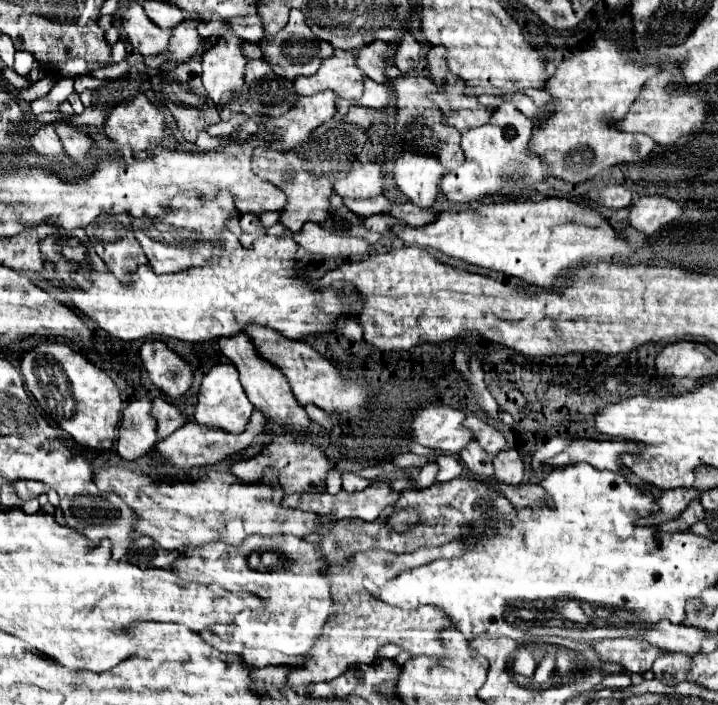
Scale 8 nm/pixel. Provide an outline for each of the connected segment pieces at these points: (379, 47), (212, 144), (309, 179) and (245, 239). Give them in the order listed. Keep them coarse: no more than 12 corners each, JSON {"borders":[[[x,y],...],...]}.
{"borders":[[[376,40],[356,52],[358,66],[378,83],[386,78],[389,44]],[[206,131],[195,142],[199,151],[217,149],[232,137],[210,137]],[[292,172],[280,222],[294,234],[330,214],[332,176]],[[242,214],[240,244],[250,248],[266,234],[266,226],[254,214]]]}

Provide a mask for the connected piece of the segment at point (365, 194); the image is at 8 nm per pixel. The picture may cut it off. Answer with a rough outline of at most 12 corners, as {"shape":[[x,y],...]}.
{"shape":[[380,164],[352,168],[336,182],[342,198],[382,194]]}

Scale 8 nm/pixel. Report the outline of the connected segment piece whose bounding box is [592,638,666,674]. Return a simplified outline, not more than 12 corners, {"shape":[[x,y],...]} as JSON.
{"shape":[[634,638],[594,640],[604,660],[616,660],[628,672],[652,668],[666,650]]}

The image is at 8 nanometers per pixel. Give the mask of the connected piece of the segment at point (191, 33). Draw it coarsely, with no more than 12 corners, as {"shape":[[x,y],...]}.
{"shape":[[200,18],[174,28],[168,60],[182,62],[208,50]]}

